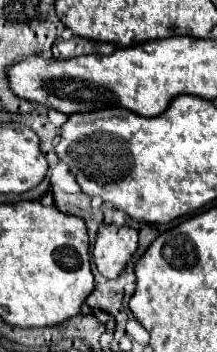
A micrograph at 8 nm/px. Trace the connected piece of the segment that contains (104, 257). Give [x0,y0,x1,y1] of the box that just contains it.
[94,225,138,279]

